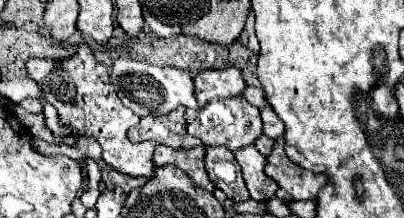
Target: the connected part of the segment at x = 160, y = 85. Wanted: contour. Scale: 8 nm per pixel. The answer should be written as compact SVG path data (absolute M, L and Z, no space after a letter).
M117 58L115 66L111 70L111 82L119 94L119 98L131 108L139 118L143 116L165 116L179 106L199 110L197 98L195 98L195 84L191 74L187 70L179 68L159 68L153 64L129 60L129 58Z

